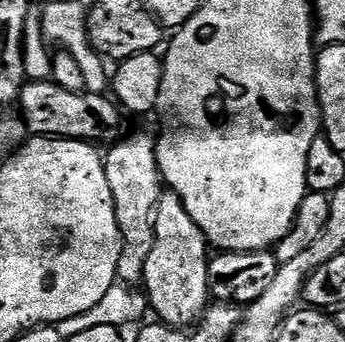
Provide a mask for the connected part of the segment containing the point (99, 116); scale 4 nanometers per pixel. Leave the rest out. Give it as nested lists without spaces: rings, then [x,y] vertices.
[[[52,80],[28,81],[19,94],[17,106],[18,109],[23,109],[21,118],[28,131],[35,136],[78,138],[80,142],[114,144],[124,133],[124,115],[121,113],[120,107],[110,97],[86,92],[71,93],[65,88],[59,87]]]

